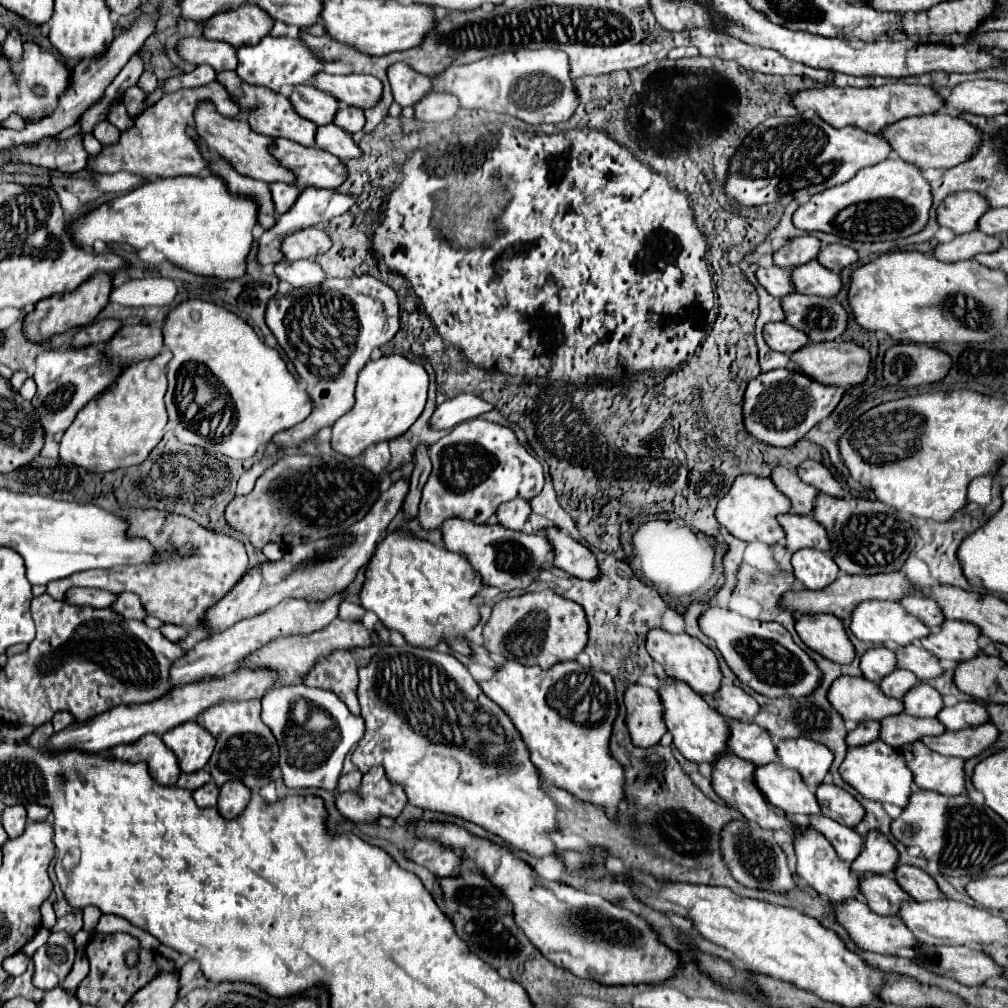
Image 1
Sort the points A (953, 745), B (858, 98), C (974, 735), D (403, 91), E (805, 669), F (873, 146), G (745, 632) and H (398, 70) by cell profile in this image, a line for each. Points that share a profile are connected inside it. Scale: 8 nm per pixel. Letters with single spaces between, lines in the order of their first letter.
A C
B
D H
E G
F

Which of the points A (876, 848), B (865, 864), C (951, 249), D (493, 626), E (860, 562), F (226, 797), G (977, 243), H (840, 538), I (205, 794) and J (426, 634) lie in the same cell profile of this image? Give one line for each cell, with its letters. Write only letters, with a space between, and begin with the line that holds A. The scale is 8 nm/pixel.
A B
C G
D
E H
F
I
J

